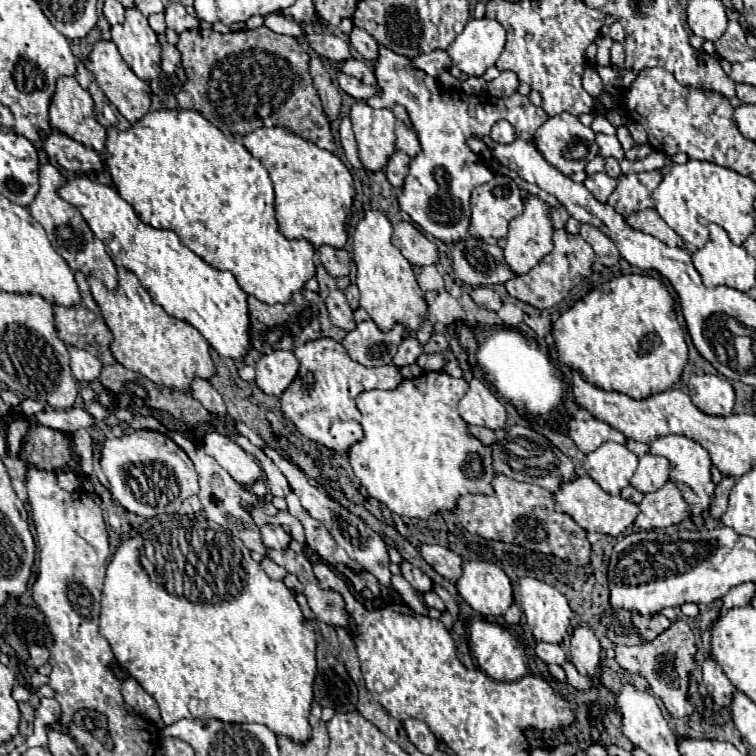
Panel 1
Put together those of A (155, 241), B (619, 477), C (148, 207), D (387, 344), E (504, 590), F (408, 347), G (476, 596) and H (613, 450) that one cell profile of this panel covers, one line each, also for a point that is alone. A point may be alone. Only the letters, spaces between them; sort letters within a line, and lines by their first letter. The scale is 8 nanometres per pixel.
A
B H
C
D
E G
F

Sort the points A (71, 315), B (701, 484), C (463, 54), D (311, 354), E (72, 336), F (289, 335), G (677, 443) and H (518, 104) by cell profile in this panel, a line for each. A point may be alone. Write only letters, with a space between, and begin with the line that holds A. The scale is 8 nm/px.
A E
B G
C
D
F
H

